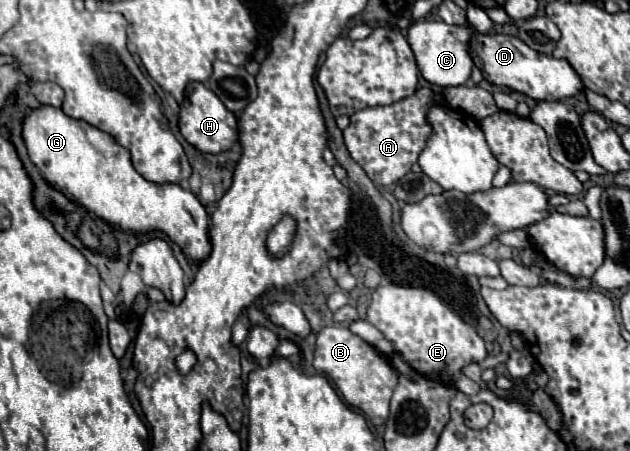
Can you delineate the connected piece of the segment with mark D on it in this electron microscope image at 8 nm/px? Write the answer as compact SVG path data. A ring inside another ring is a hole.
M508 34L476 36L472 38L472 56L474 54L482 60L480 68L490 84L506 86L534 100L564 100L584 90L580 76L566 60L538 54L536 50L528 48L522 40L518 40L516 36L508 36ZM474 46L476 46L476 52L474 52Z

